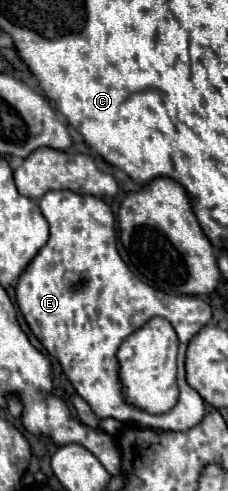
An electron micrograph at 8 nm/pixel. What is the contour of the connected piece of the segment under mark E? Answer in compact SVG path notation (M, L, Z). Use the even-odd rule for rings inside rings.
M70 189L48 191L38 199L38 207L50 225L50 239L26 265L16 283L16 305L36 339L60 361L62 371L98 419L112 417L122 423L164 431L188 431L198 425L206 407L198 391L186 381L184 359L188 343L212 317L210 305L192 295L168 295L134 277L116 249L114 215L100 197L80 195ZM154 317L168 319L180 339L178 403L160 415L150 415L124 399L116 357L122 341Z

